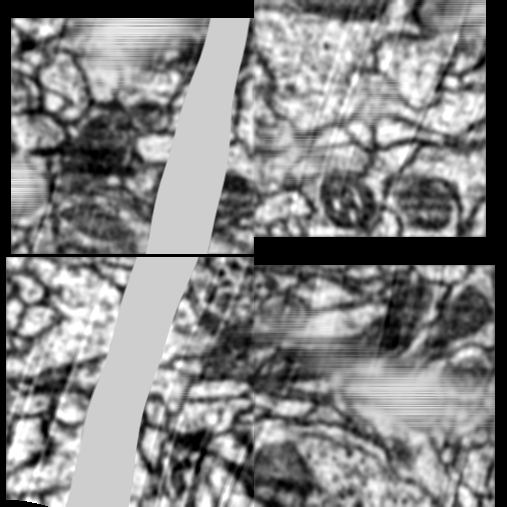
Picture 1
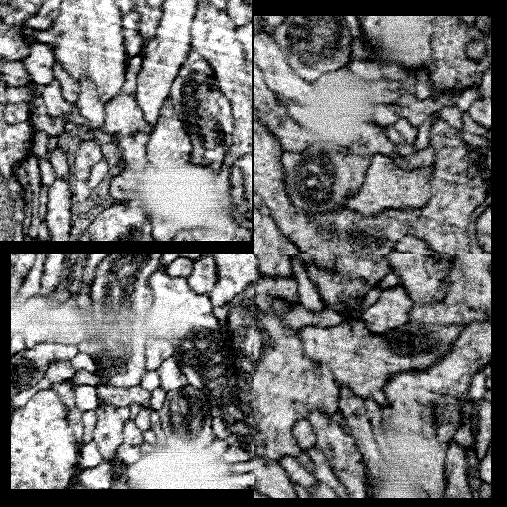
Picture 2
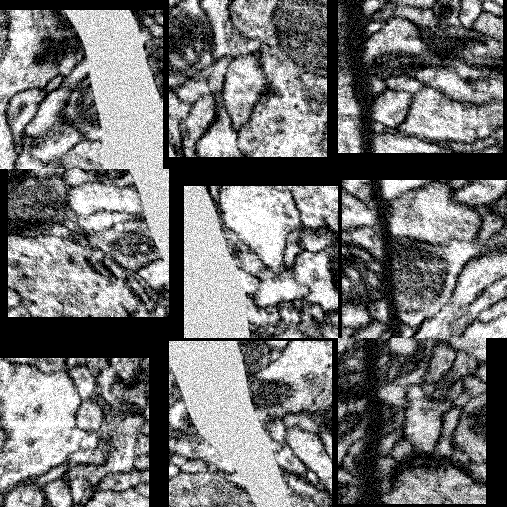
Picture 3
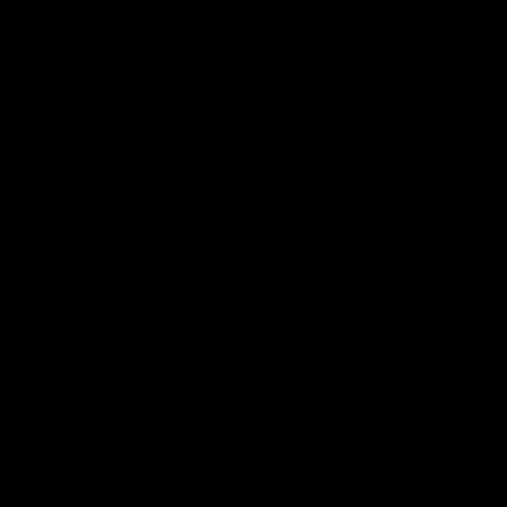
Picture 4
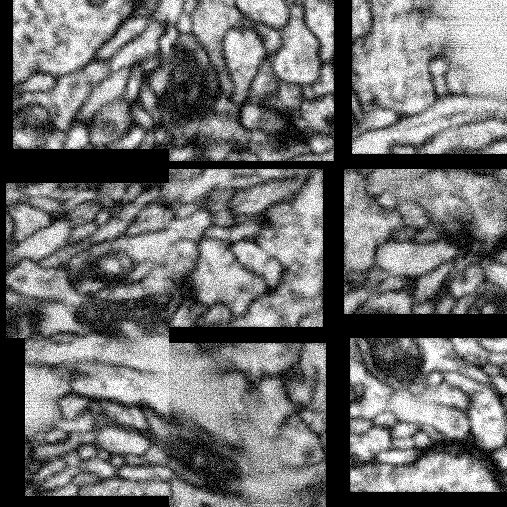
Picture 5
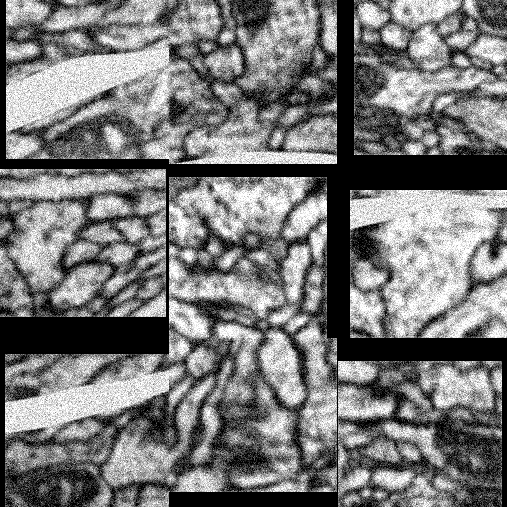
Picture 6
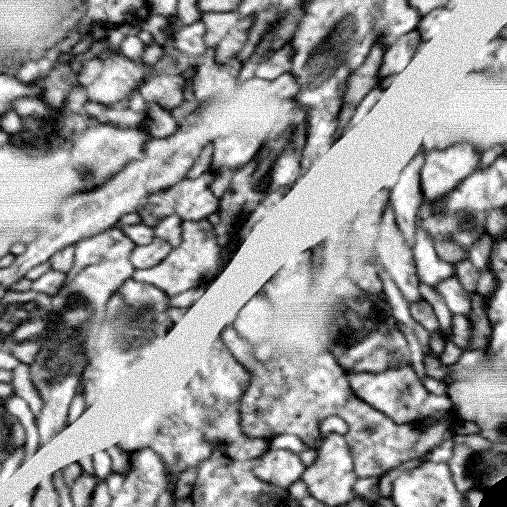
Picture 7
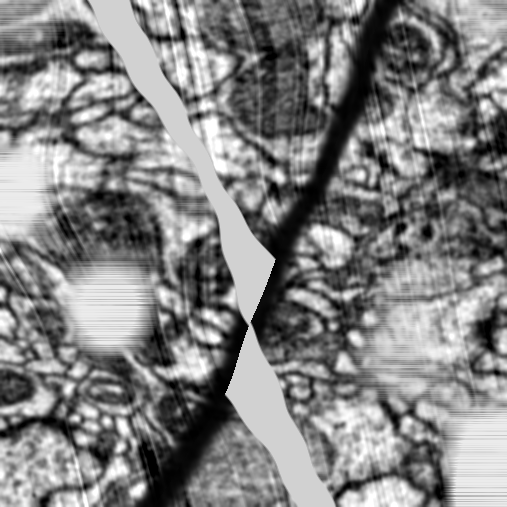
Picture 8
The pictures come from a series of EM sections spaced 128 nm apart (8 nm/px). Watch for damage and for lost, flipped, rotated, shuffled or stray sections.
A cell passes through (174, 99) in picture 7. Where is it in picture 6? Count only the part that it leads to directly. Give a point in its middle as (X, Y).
(385, 451)

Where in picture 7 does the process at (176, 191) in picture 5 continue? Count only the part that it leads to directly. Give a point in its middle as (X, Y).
(370, 207)

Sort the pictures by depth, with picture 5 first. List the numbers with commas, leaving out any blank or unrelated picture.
5, 6, 7, 2, 8, 3, 1

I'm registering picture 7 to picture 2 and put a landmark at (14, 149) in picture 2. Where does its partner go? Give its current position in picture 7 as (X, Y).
(110, 16)

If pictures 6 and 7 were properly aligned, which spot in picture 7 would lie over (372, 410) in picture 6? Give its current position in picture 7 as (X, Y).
(204, 107)

